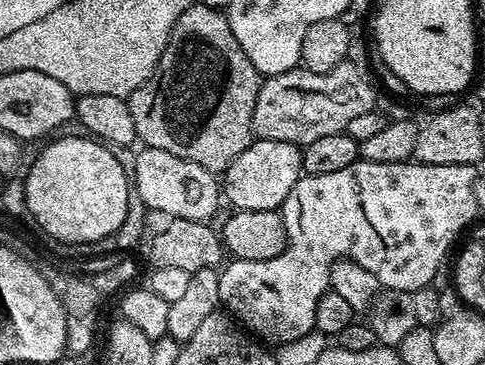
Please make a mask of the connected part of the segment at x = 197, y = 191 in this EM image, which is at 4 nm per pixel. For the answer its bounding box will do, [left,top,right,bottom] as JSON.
[133,146,221,222]

